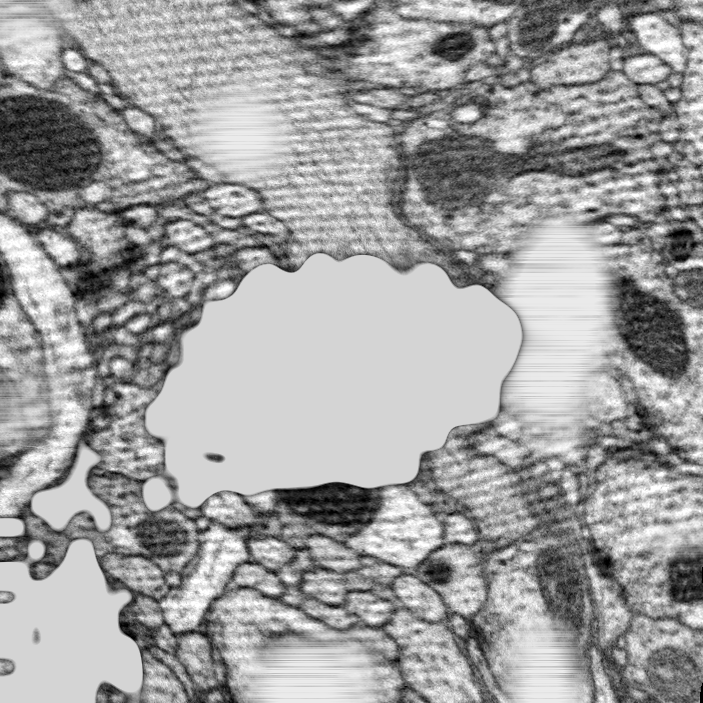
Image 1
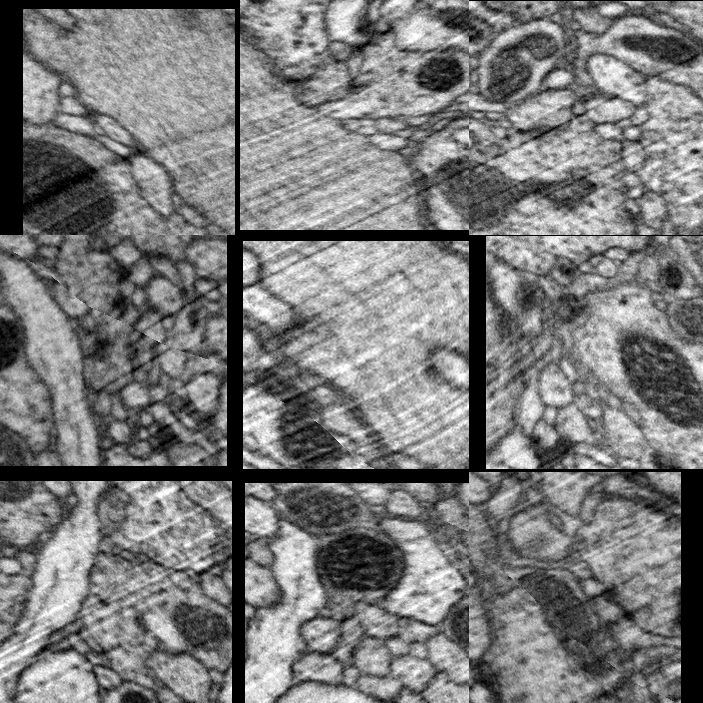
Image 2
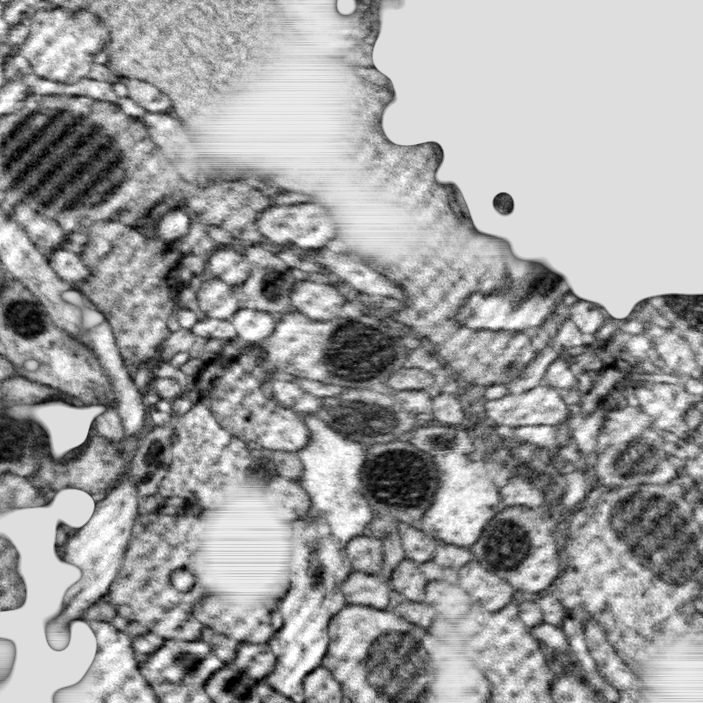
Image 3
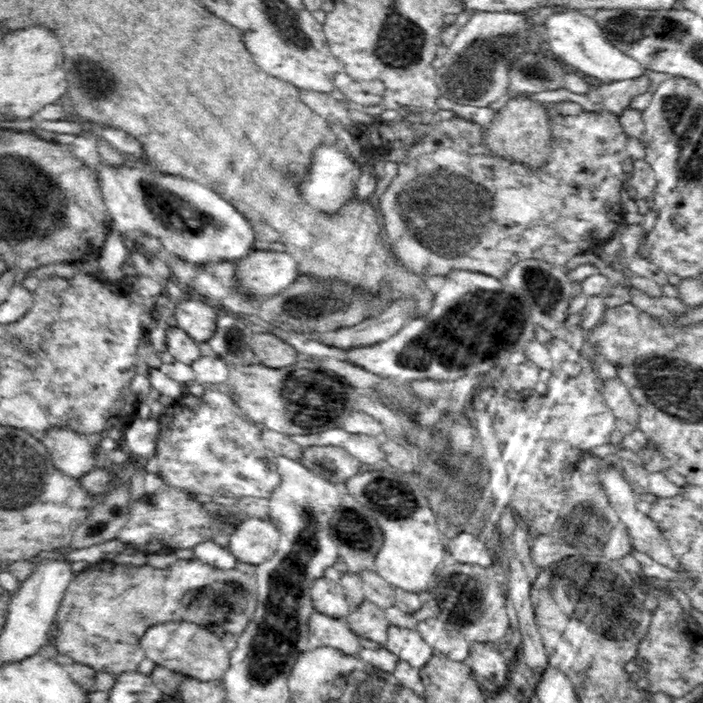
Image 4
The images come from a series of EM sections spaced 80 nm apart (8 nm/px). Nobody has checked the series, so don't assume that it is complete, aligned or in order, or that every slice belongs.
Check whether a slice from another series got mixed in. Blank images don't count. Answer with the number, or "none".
none

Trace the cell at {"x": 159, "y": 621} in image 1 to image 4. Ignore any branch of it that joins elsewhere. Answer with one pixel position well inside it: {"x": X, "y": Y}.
{"x": 202, "y": 697}

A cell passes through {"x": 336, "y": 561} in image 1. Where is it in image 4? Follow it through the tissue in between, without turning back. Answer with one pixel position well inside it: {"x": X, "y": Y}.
{"x": 376, "y": 589}

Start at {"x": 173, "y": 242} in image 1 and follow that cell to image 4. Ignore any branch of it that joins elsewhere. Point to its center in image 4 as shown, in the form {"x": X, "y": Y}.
{"x": 196, "y": 319}

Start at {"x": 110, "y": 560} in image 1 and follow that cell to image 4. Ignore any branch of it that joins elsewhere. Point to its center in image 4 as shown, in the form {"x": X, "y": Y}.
{"x": 183, "y": 646}

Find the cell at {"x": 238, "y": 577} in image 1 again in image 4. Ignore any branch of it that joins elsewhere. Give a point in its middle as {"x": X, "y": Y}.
{"x": 324, "y": 632}

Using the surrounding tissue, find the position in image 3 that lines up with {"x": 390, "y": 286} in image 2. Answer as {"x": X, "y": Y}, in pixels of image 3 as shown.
{"x": 441, "y": 263}

